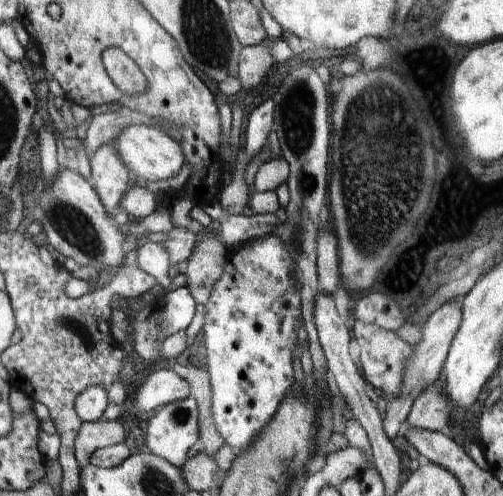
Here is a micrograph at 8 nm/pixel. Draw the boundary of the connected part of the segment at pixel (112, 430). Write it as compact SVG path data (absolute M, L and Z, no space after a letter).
M83 421L74 445L79 475L82 476L82 469L91 463L89 458L95 450L121 443L124 439L122 425L116 421L95 423Z

